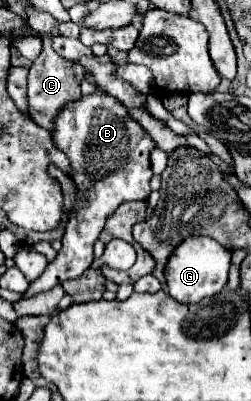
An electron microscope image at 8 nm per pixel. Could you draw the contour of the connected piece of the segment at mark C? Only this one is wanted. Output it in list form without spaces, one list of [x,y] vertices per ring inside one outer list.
[[[50,32],[50,34],[42,34],[42,42],[44,42],[44,50],[42,54],[36,58],[36,62],[30,66],[28,72],[28,102],[30,102],[30,116],[32,120],[46,128],[48,132],[54,132],[54,118],[66,108],[68,102],[76,102],[78,98],[82,98],[80,94],[80,84],[72,78],[70,66],[72,62],[66,58],[60,58],[52,46],[50,46],[50,38],[56,36],[58,32]]]

